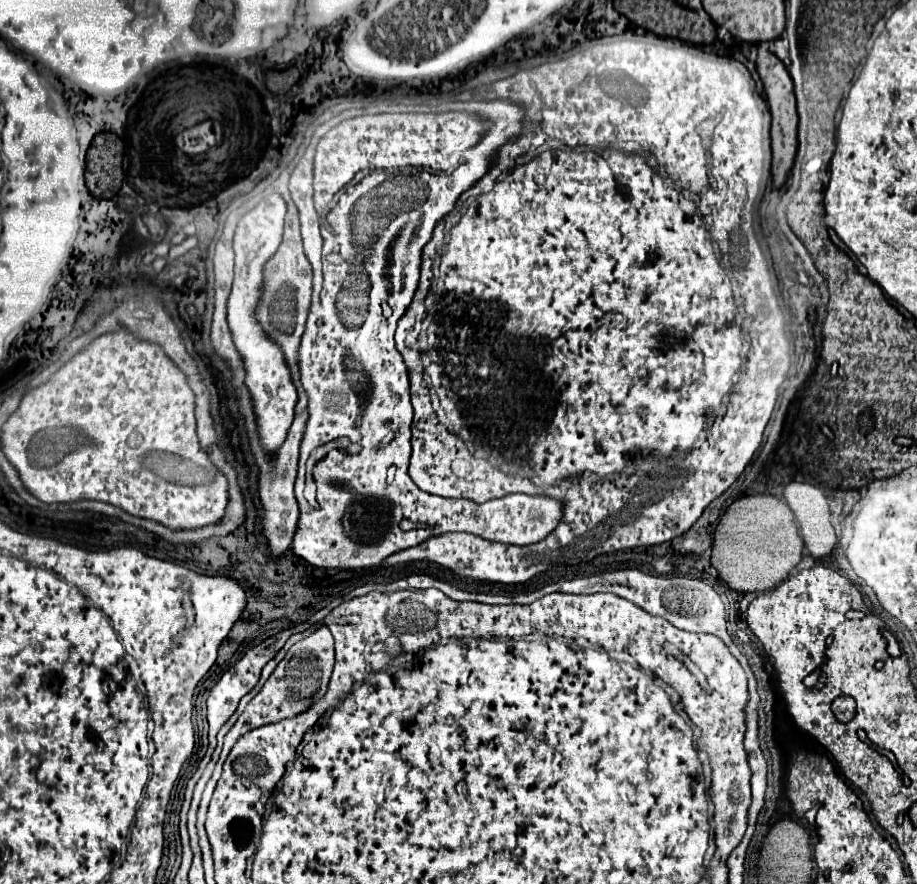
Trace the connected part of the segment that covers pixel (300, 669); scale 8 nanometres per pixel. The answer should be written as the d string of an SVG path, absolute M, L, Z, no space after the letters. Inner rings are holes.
M320 626L314 634L296 642L286 652L284 660L276 666L276 670L266 680L262 690L252 698L252 702L242 712L242 716L236 720L236 724L226 734L222 754L226 756L230 752L230 748L234 746L234 742L242 734L246 734L246 732L250 732L258 726L278 722L278 720L284 720L284 718L292 718L294 714L308 710L316 700L320 700L326 694L332 668L334 668L334 638L332 638L332 634L326 626Z

